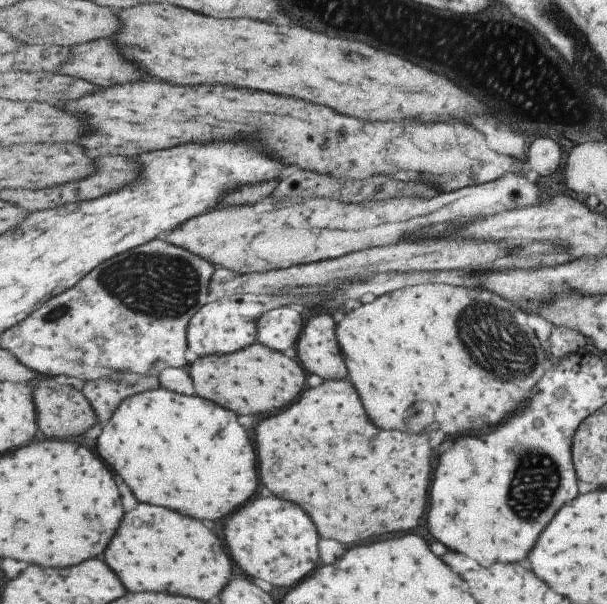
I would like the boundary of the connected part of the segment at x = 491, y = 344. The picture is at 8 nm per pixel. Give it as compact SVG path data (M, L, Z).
M426 283L419 285L407 286L391 293L382 295L380 298L365 300L363 304L349 313L344 312L344 318L337 324L336 338L343 349L344 357L348 359L348 369L350 369L350 379L356 383L356 389L360 391L360 397L364 399L364 407L368 411L368 417L384 429L398 429L398 431L408 431L408 419L412 417L412 411L418 411L416 423L426 425L428 419L436 415L434 423L438 423L438 429L458 435L474 429L482 429L484 425L496 425L504 417L508 417L524 399L532 397L536 383L544 378L544 375L553 367L548 352L544 351L542 343L538 341L534 329L528 323L528 314L514 306L511 302L504 300L502 297L487 291L485 288L472 286L456 286L444 283Z

